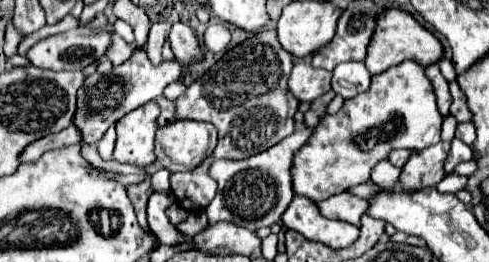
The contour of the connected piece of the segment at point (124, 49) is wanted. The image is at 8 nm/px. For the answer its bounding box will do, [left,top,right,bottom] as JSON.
[106,32,132,66]

